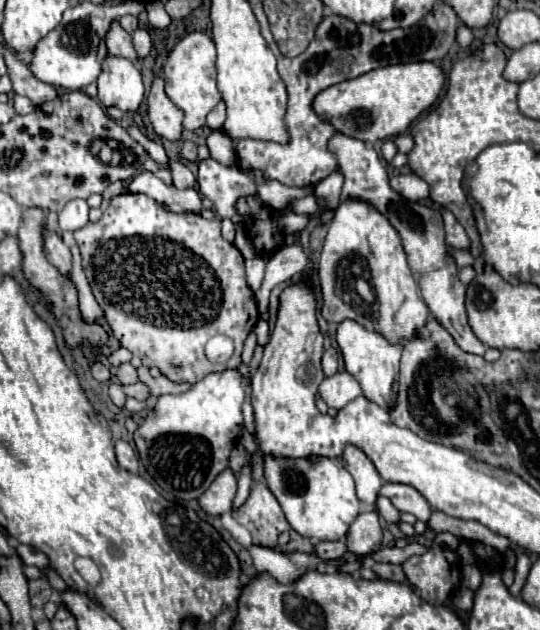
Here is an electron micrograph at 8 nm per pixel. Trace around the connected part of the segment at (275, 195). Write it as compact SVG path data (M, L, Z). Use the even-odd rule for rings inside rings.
M266 180L262 186L258 186L258 194L260 198L264 198L264 202L272 204L274 208L282 208L286 204L288 198L302 198L304 194L310 194L312 190L304 188L290 188L284 184L278 184L276 180Z

